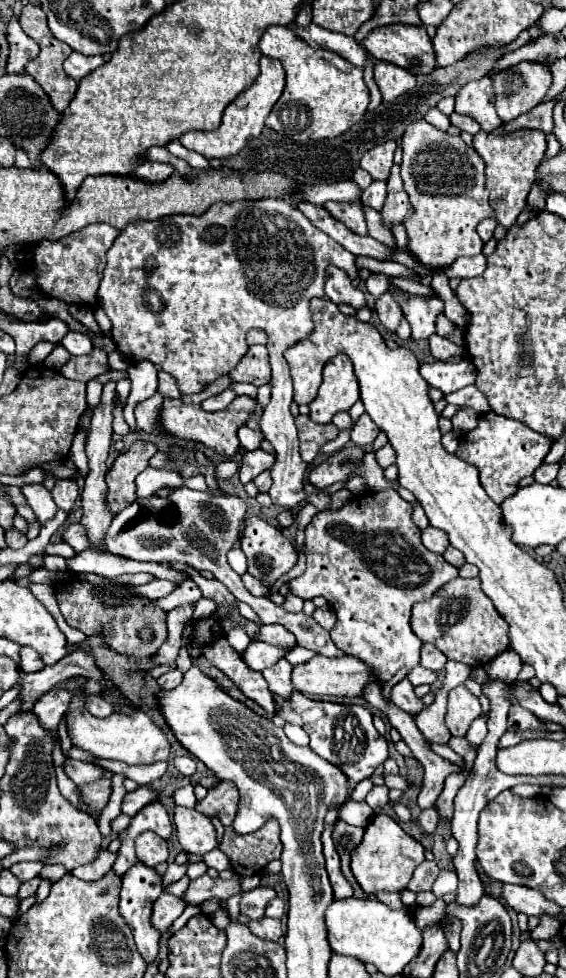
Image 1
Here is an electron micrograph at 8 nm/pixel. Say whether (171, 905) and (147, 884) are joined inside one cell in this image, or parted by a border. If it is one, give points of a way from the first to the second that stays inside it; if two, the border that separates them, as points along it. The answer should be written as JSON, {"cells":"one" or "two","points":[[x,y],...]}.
{"cells":"two","points":[[162,932],[159,929],[156,929],[156,926],[152,923],[151,918],[154,903],[158,900],[158,897],[160,897],[160,895],[165,890]]}

